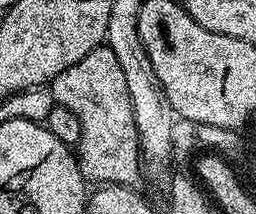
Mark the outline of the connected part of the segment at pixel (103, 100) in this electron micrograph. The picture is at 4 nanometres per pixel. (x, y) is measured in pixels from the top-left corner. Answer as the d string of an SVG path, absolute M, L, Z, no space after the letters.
M106 45L86 53L82 61L70 65L50 84L53 100L70 109L80 122L78 162L85 180L96 185L132 185L142 171L140 139L132 116L126 77L118 66L118 57Z

